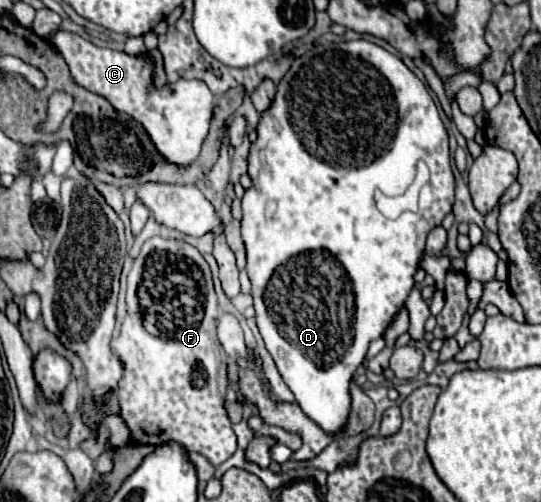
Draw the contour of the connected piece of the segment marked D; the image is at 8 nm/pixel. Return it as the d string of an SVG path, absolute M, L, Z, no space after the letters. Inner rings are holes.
M347 41L347 43L329 43L329 45L315 45L309 49L303 57L295 57L289 71L277 85L275 103L261 115L257 141L251 145L249 151L249 177L253 181L253 187L245 191L243 195L243 219L241 219L241 233L243 243L247 247L247 273L251 277L251 293L255 299L255 311L257 311L257 327L265 339L265 345L285 379L287 387L293 391L297 405L301 411L321 427L329 437L337 437L345 431L349 409L351 409L351 397L349 397L349 383L355 375L357 367L363 363L367 347L373 339L383 337L387 325L393 321L395 313L403 307L411 287L415 285L413 275L419 269L419 261L423 257L425 237L431 227L441 225L443 217L451 211L453 205L453 171L449 163L449 139L447 131L441 123L439 111L425 89L425 85L417 79L413 71L407 69L407 65L393 53L385 51L383 47L371 43L371 41ZM391 159L423 159L429 167L431 179L423 185L423 193L419 195L419 211L405 211L397 219L387 219L373 201L375 187L383 183L383 173L391 169ZM289 289L289 295L283 295L281 291Z

